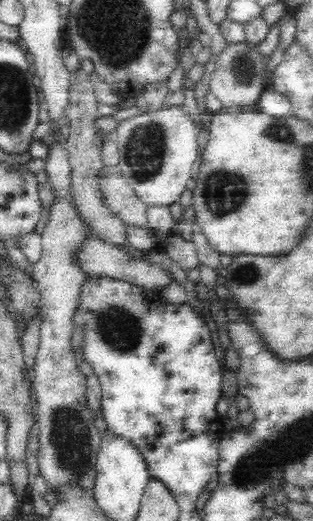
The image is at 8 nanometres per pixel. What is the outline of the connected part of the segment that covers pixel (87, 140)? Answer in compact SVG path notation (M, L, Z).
M81 68L70 73L68 106L64 113L65 122L69 125L69 137L65 139L67 159L70 163L69 189L78 212L93 229L94 237L99 237L114 246L127 245L127 225L106 208L100 190L100 171L105 165L95 145L96 128L93 122L98 118L98 102L94 92L95 84L89 80L89 76Z

